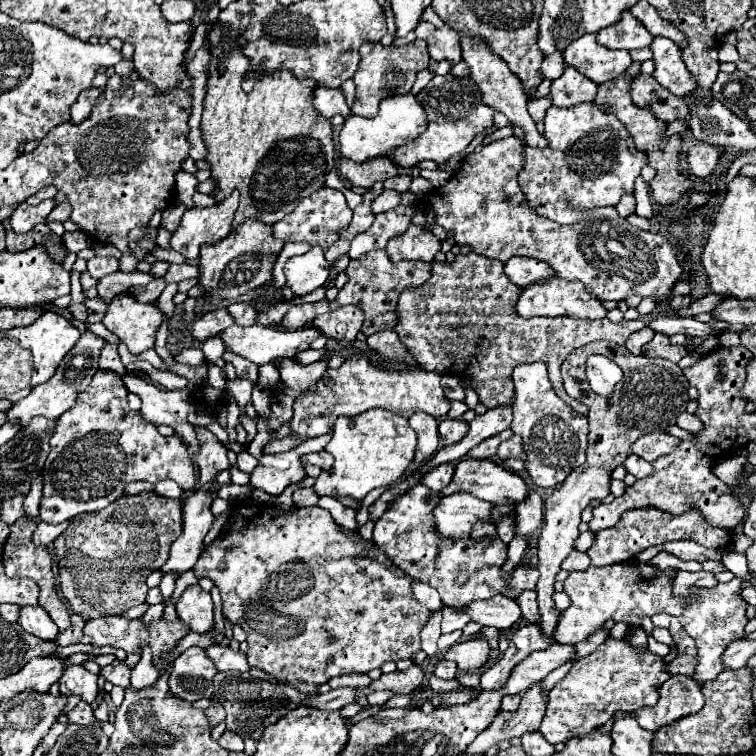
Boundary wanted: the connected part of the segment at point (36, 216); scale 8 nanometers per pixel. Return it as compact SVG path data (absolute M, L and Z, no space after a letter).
M44 200L44 202L40 202L38 206L30 206L30 204L22 202L22 204L18 204L16 210L12 212L12 216L10 216L10 226L12 226L14 232L24 234L24 232L32 230L36 224L44 222L46 216L52 212L52 208L54 208L54 200Z

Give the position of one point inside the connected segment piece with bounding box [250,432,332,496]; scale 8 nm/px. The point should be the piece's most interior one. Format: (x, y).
(274, 472)

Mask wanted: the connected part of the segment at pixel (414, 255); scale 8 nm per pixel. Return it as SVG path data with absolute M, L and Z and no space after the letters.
M410 226L410 230L404 232L404 238L392 238L388 242L386 252L392 262L400 260L424 260L432 262L436 252L440 252L440 240L422 226Z

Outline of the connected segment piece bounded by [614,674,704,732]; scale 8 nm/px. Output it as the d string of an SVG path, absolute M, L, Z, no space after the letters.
M676 674L668 678L660 688L658 688L658 702L656 706L650 708L640 708L632 714L626 712L616 712L614 720L620 720L624 716L632 716L642 728L654 732L656 728L674 722L676 718L682 718L684 714L698 712L704 706L704 696L702 696L702 684L696 682L694 678Z

